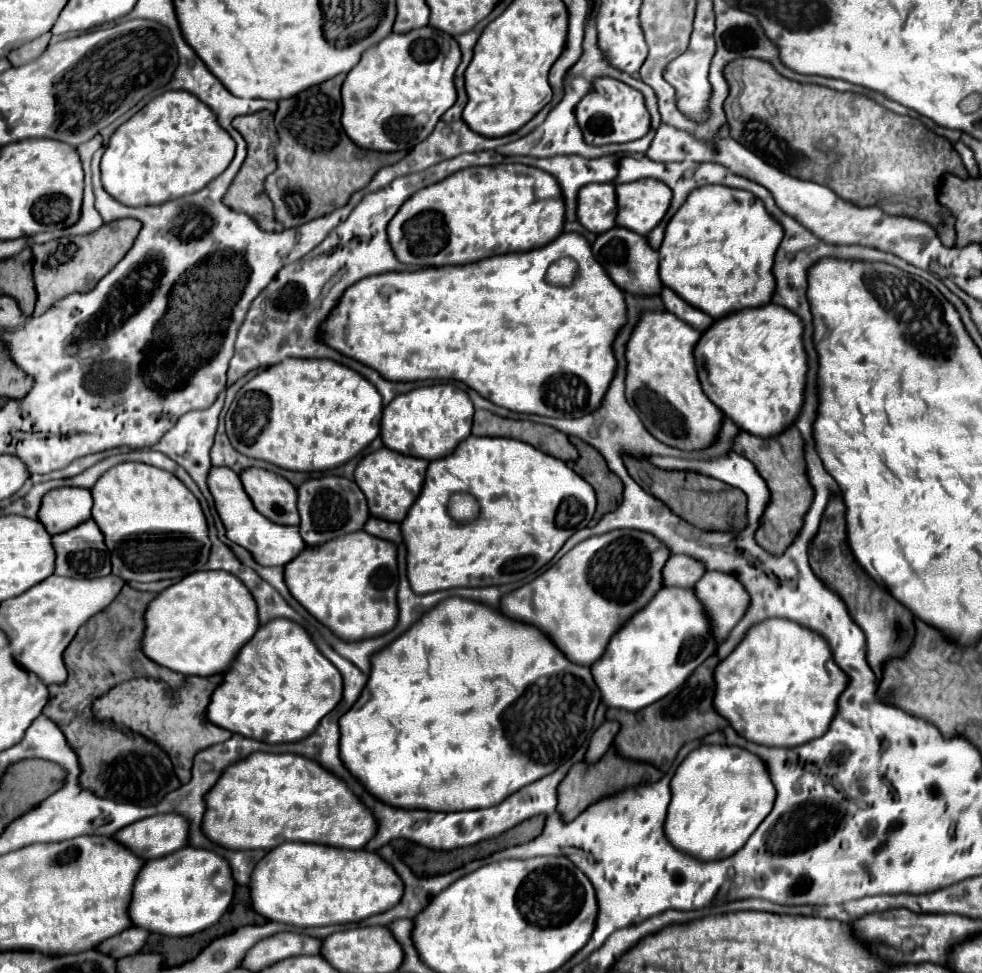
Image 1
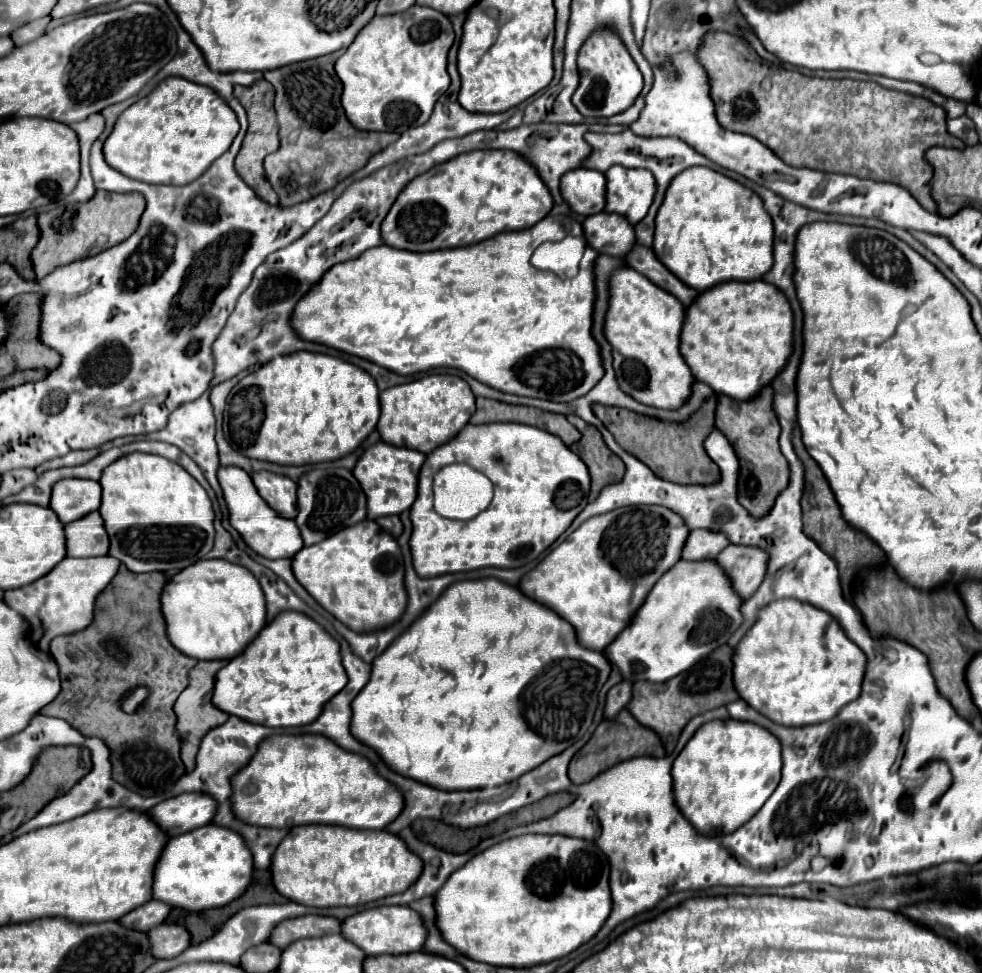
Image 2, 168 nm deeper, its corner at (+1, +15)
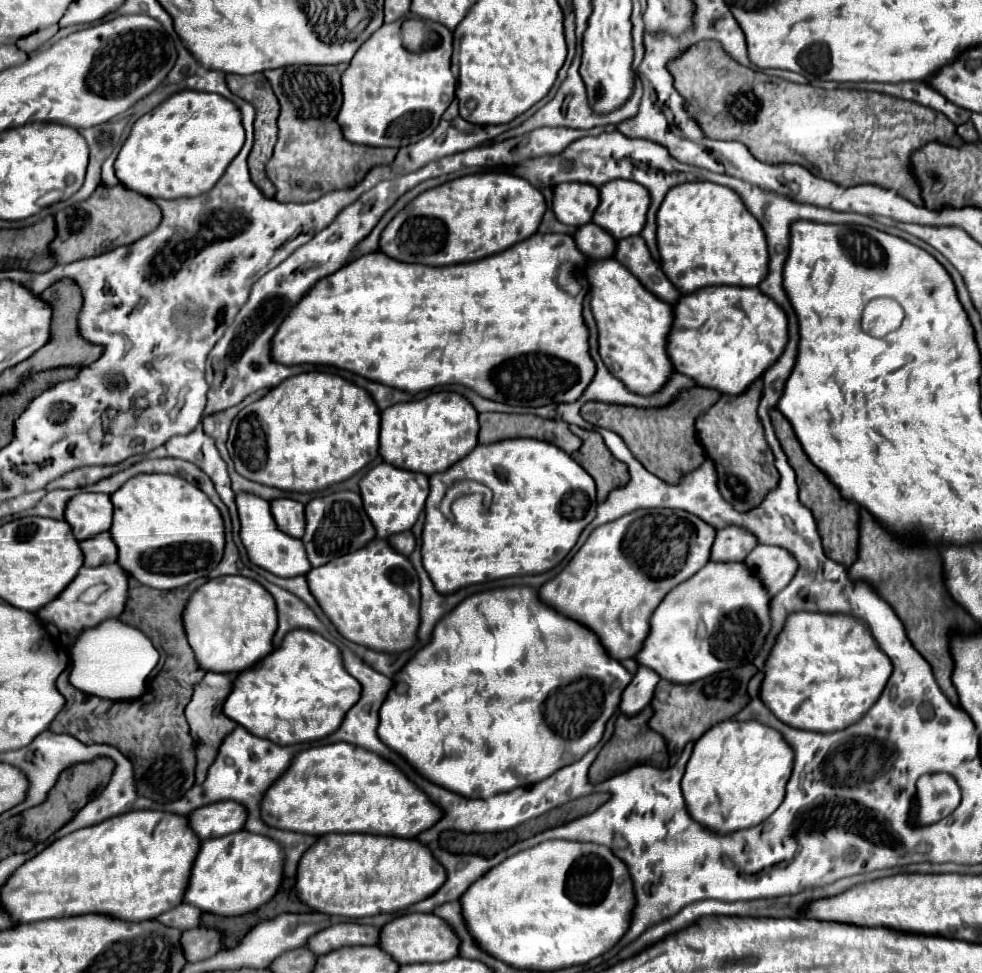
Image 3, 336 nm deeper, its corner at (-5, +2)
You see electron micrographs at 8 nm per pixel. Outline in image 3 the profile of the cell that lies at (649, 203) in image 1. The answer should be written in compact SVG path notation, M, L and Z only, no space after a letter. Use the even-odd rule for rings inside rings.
M608 182L600 186L600 204L592 222L610 232L616 240L640 234L646 224L650 194L636 182Z

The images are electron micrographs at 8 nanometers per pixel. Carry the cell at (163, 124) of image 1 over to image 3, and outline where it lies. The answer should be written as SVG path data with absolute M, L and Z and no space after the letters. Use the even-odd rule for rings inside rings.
M176 92L134 122L114 170L120 184L148 198L200 196L214 188L242 146L242 114L234 102L208 92Z

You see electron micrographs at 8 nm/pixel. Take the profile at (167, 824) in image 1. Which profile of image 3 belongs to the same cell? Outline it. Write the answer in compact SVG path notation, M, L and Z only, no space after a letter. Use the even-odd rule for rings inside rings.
M224 800L202 806L194 810L194 814L190 814L188 818L192 830L196 830L196 834L206 840L242 830L246 822L246 808L234 800Z

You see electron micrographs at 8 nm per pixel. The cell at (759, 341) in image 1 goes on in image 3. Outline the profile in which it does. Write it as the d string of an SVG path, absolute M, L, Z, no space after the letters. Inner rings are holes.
M706 286L698 288L690 294L682 294L676 304L672 304L672 330L668 336L668 358L674 364L674 370L692 378L698 386L714 388L722 394L742 394L754 378L782 354L782 346L786 346L786 314L784 310L766 294L760 294L758 288L738 288L738 286Z

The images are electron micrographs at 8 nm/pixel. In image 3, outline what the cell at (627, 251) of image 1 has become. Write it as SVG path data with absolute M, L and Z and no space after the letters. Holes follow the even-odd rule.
M588 222L588 226L580 226L572 234L572 238L574 238L578 250L582 250L590 258L614 256L614 238L592 222Z

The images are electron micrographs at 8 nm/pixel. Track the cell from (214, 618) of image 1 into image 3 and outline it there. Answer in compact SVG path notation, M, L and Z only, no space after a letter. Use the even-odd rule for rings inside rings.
M220 576L208 580L194 592L194 598L190 598L186 606L184 622L186 622L186 636L196 654L198 666L202 666L206 672L228 674L228 672L242 672L272 652L272 636L276 632L278 618L274 598L262 584L244 576Z

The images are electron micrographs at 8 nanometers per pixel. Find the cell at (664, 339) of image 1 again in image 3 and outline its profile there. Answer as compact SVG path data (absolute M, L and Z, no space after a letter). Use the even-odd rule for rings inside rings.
M590 258L584 270L590 286L590 308L598 326L600 356L606 368L636 394L652 394L670 378L672 364L666 354L666 338L672 326L672 306L654 298L614 258Z

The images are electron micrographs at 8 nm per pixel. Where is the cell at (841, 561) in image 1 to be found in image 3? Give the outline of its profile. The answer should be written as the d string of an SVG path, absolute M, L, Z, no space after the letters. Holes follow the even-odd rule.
M770 410L770 418L774 424L774 432L780 438L780 446L784 450L784 454L788 456L788 464L794 468L796 472L796 484L800 488L800 502L812 510L816 524L818 524L818 532L822 536L822 544L824 544L824 552L828 558L850 566L856 560L856 550L858 550L858 504L854 500L846 500L838 486L832 484L828 480L828 476L816 468L810 458L806 456L804 448L800 446L796 434L792 434L792 426L790 422L778 412L778 410Z

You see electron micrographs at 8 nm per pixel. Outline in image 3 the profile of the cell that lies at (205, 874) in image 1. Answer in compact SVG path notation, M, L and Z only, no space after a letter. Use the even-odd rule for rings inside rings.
M240 830L220 838L204 840L192 866L192 876L184 902L220 916L240 916L254 912L272 900L282 884L284 852L282 846L262 834Z

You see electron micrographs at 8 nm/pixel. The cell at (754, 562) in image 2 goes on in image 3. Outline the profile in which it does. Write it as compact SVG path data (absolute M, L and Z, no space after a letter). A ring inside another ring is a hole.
M758 544L744 562L754 568L758 576L762 576L770 596L776 596L780 590L784 590L798 570L796 558L780 546Z

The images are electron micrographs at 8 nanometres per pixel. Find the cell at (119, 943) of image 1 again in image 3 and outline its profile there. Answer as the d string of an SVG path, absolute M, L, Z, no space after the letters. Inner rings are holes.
M180 904L176 906L174 910L158 916L158 920L166 926L174 926L174 928L180 928L180 930L188 930L188 928L196 928L200 924L200 918L198 918L198 908L192 906L192 904Z

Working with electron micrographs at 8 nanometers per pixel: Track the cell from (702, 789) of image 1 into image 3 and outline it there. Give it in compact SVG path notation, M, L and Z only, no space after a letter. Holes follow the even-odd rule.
M724 720L694 744L682 778L690 816L714 832L736 832L764 822L784 800L792 774L792 748L780 732L760 722Z

